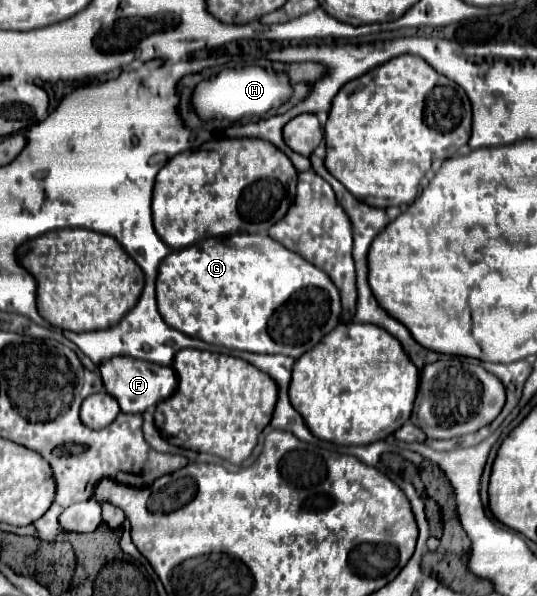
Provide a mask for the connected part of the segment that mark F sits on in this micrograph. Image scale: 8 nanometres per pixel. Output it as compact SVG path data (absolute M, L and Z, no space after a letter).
M111 359L109 363L101 363L99 369L101 369L101 377L107 393L117 399L123 413L143 413L147 407L153 407L169 399L169 395L173 395L173 391L177 389L177 375L173 367L157 367L155 363L137 363L137 359Z

